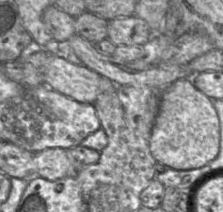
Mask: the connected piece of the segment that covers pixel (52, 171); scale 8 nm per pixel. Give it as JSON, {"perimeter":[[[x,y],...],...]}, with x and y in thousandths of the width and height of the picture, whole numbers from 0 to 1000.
{"perimeter":[[[215,698],[152,726],[148,825],[211,849],[256,849],[336,830],[336,792],[296,703]]]}

